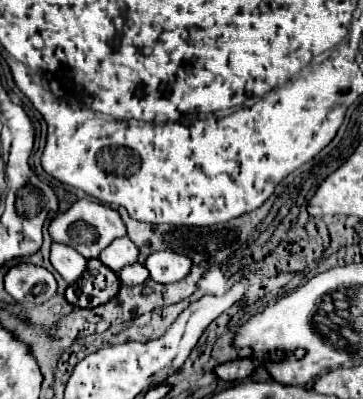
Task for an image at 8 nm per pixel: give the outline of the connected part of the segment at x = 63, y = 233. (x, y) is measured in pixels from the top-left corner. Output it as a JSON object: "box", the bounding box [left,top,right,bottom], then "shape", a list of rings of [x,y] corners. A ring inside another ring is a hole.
{"box":[49,200,125,260],"shape":[[[77,200],[67,212],[57,214],[51,220],[49,234],[51,234],[53,242],[67,244],[67,246],[75,248],[81,256],[91,260],[91,258],[99,258],[101,250],[105,246],[109,246],[115,238],[125,236],[125,224],[121,222],[119,214],[113,208],[99,204],[99,202],[91,202],[91,200]]]}

